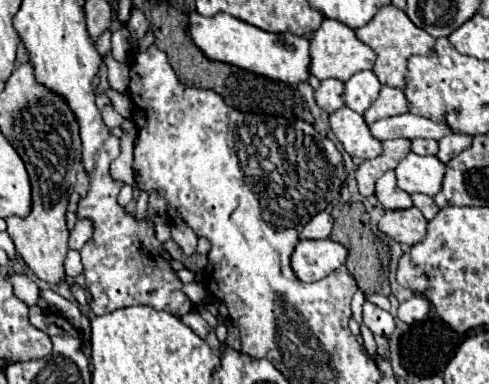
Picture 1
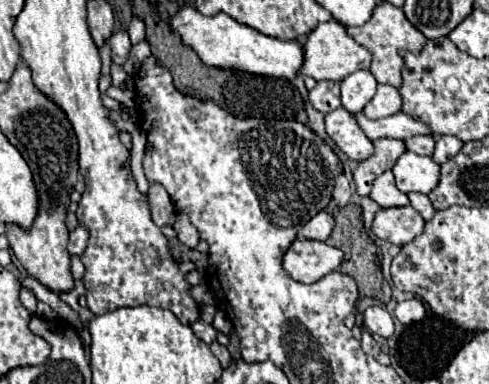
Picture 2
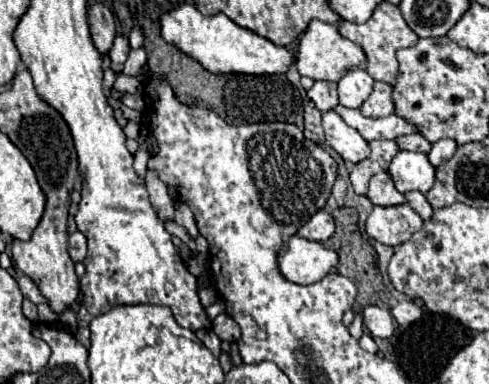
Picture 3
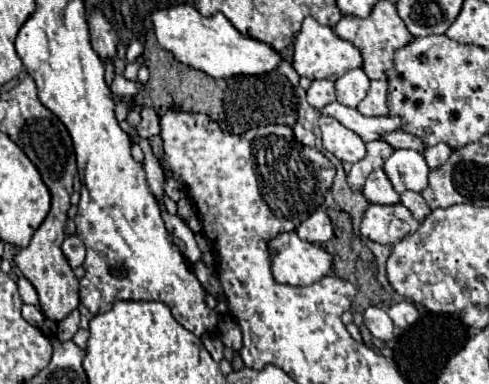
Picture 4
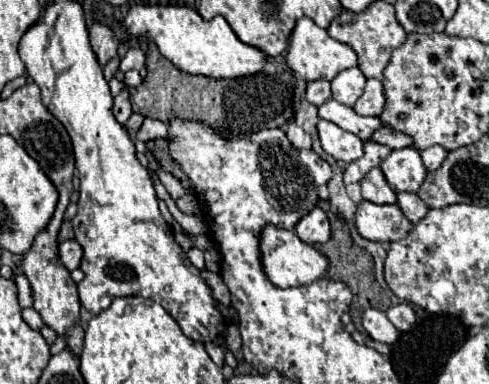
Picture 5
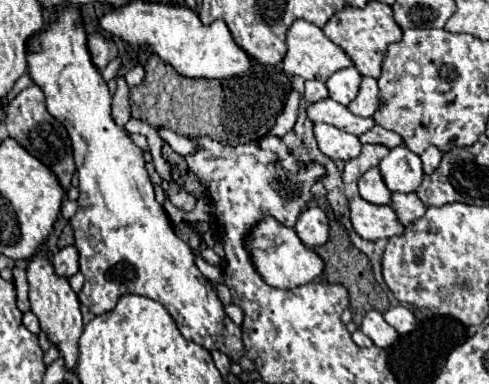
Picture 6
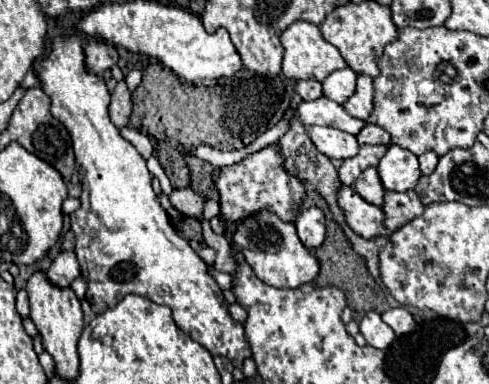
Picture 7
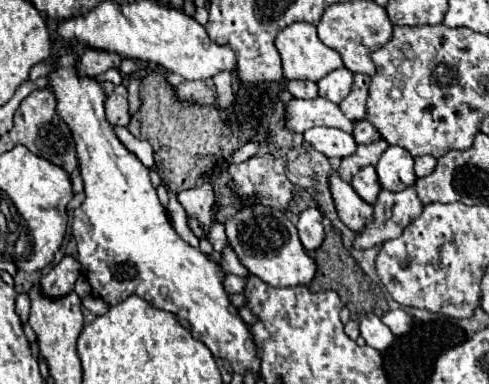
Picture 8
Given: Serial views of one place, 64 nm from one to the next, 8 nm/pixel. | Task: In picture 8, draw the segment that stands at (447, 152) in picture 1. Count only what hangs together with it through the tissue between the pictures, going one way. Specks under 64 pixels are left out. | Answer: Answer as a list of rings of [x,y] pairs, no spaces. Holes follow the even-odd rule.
[[[420,156],[414,160],[414,172],[416,176],[428,176],[436,166],[436,158],[434,156]]]

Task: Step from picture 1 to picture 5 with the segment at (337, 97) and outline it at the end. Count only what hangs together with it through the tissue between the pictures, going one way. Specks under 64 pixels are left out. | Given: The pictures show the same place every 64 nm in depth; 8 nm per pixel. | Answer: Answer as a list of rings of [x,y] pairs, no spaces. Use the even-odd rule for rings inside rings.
[[[314,80],[314,82],[308,82],[306,86],[306,100],[314,106],[320,106],[324,102],[328,102],[332,98],[332,92],[330,92],[330,82],[328,80]]]

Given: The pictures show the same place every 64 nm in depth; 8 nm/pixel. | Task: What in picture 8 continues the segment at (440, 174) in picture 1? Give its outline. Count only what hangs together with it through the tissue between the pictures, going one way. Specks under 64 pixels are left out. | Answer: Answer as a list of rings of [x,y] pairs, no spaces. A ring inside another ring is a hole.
[[[388,146],[388,150],[380,156],[376,164],[378,180],[384,190],[404,190],[414,184],[416,174],[414,174],[414,158],[410,156],[408,150],[400,146]]]

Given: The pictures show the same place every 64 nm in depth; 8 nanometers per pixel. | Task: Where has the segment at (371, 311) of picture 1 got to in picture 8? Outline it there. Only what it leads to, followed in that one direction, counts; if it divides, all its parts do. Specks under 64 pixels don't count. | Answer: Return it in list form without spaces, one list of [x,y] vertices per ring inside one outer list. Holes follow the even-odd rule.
[[[366,314],[362,318],[360,334],[362,334],[362,338],[366,340],[368,346],[372,346],[380,352],[384,352],[394,340],[394,334],[390,332],[390,328],[386,324],[382,324],[382,320],[376,314]]]

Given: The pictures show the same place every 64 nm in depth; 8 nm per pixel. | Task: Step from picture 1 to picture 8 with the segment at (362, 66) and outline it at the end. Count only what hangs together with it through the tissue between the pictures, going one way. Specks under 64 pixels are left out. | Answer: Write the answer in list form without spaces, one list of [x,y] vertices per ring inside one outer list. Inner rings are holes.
[[[294,22],[294,24],[286,26],[284,30],[278,32],[274,44],[276,44],[278,52],[280,52],[284,76],[288,80],[312,80],[312,82],[318,82],[328,72],[344,66],[340,54],[336,50],[328,48],[326,44],[322,44],[318,34],[316,34],[316,26],[308,24],[308,22]]]

